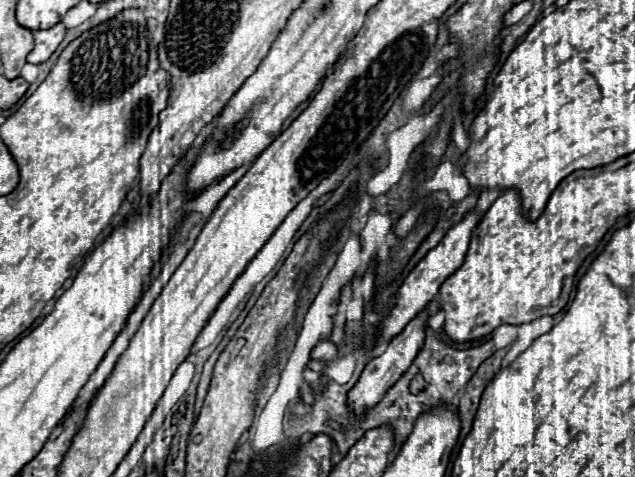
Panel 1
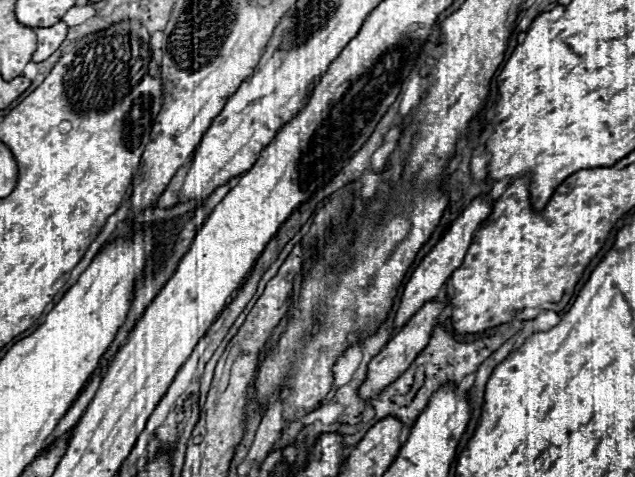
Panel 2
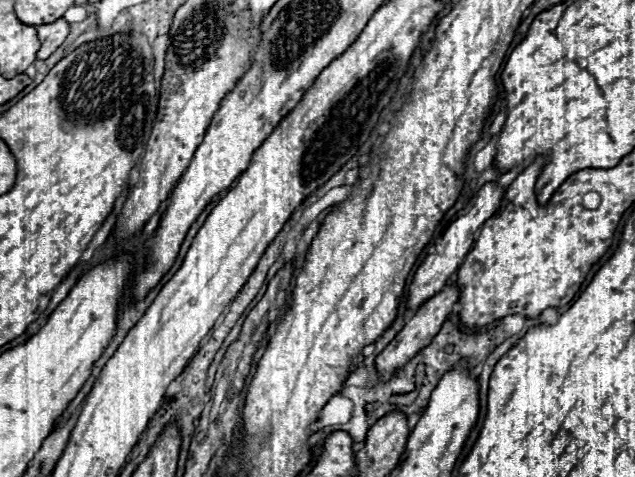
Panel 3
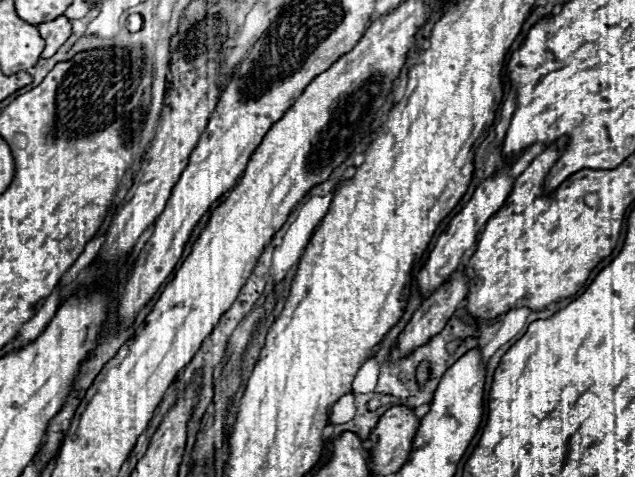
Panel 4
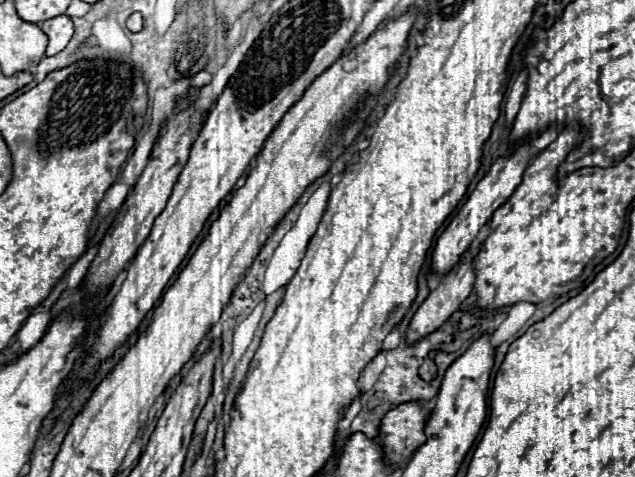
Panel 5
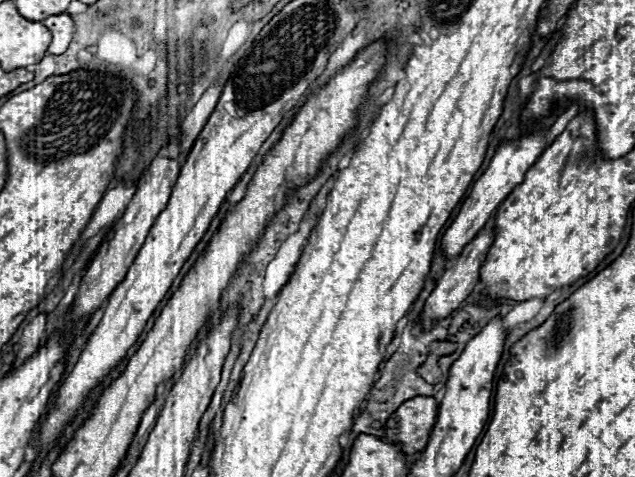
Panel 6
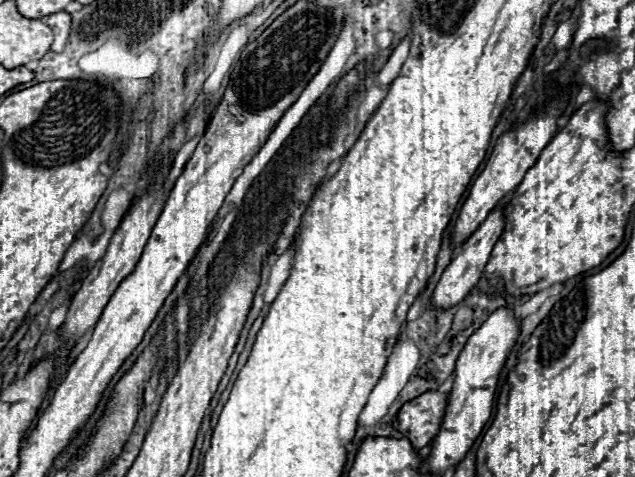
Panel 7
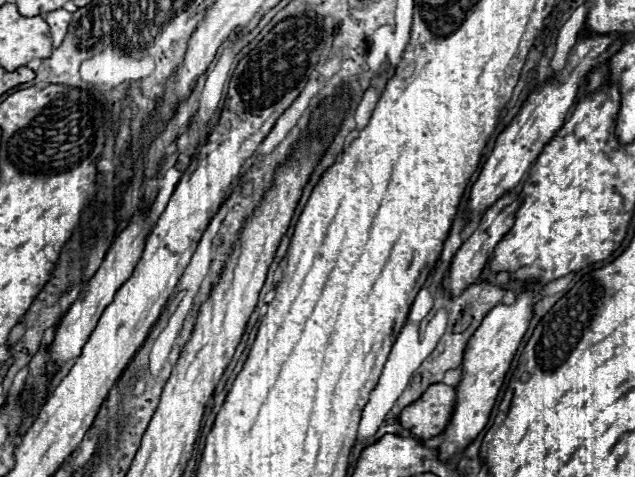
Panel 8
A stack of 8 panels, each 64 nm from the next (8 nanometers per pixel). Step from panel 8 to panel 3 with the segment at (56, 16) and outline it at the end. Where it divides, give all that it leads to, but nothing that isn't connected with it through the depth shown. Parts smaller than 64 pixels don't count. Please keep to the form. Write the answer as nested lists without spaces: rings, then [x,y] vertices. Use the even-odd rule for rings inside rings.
[[[60,18],[60,20],[52,22],[52,24],[38,26],[38,38],[42,42],[42,48],[36,54],[36,58],[38,60],[46,60],[66,40],[68,32],[70,32],[70,24],[64,18]]]

